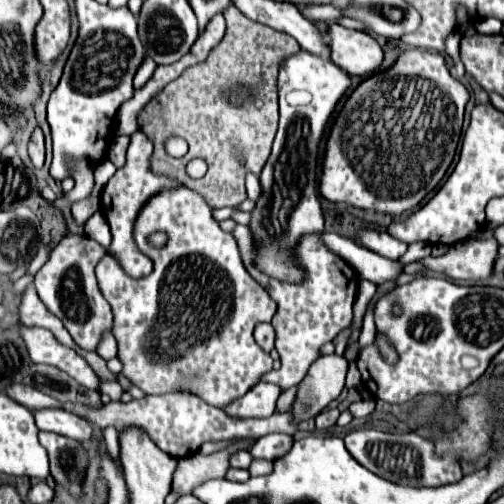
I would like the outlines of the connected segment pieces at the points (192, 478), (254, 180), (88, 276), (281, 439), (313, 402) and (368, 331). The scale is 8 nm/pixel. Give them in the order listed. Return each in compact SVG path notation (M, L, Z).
M248 439L248 443L236 443L224 451L212 453L212 455L188 455L178 459L178 467L174 471L174 479L172 479L172 491L176 491L178 495L188 495L194 491L194 487L216 479L216 477L224 477L228 471L228 457L232 453L236 453L238 449L250 449L250 443L254 443L254 439Z
M246 175L246 191L248 191L248 197L252 201L256 201L260 195L262 195L262 187L260 187L260 179L256 175Z
M68 233L52 249L50 259L36 273L36 279L34 279L34 285L42 303L48 307L50 313L54 313L64 323L74 343L86 351L96 351L98 343L102 341L102 335L106 331L112 331L112 325L114 325L114 315L110 311L110 305L102 297L94 277L94 267L104 255L106 255L106 249L94 239L86 235Z
M270 433L270 435L260 437L260 439L252 445L250 453L252 453L254 459L278 459L278 457L282 457L284 453L290 451L292 441L294 441L294 439L292 439L290 435L286 435L286 433Z
M322 355L308 371L304 381L300 383L298 395L296 395L296 407L294 415L296 419L304 421L308 417L318 415L324 407L328 407L330 401L334 401L346 379L348 361L340 355Z
M371 305L364 316L362 329L358 339L359 351L365 346L371 345L375 340L375 335L374 306Z

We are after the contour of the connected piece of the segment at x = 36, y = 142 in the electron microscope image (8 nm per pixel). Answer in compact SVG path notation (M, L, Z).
M37 126L28 143L28 154L36 169L43 167L45 162L45 138L42 129Z

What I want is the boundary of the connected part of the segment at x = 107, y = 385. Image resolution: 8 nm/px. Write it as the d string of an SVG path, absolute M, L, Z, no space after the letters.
M100 381L100 387L98 387L98 389L100 389L100 393L110 395L110 399L112 399L112 401L118 401L118 399L120 399L120 395L124 393L118 381Z

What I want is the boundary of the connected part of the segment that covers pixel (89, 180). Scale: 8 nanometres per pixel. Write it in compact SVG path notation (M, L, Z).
M82 161L82 163L74 165L72 179L76 181L76 185L74 185L72 191L64 193L64 197L70 201L70 205L92 197L92 189L94 189L94 175L92 175L92 171L94 171L94 167L90 163Z

